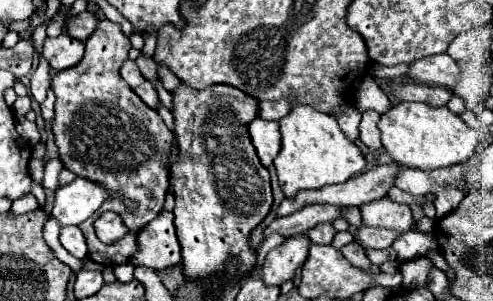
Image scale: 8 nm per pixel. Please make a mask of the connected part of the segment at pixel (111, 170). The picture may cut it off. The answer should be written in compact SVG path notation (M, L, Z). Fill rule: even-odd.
M102 19L98 23L98 29L84 41L86 45L86 53L82 57L82 61L78 65L74 65L72 69L62 69L56 71L52 77L52 91L56 95L56 117L54 117L54 139L56 139L56 147L58 153L62 157L62 163L66 169L70 169L76 177L94 181L104 185L106 189L114 191L116 195L120 195L122 199L134 199L138 201L138 209L134 215L130 215L126 211L126 205L122 199L106 199L102 203L102 207L80 225L80 229L84 231L84 235L88 237L88 259L106 265L106 267L114 267L114 265L122 265L128 263L134 253L138 251L138 231L144 229L152 219L156 219L164 207L164 197L168 193L168 181L170 181L170 171L168 171L168 159L170 159L170 151L172 151L172 143L174 143L174 133L166 127L166 123L162 121L162 117L150 109L136 93L134 89L120 77L120 67L128 57L128 49L130 49L130 39L122 33L118 23L112 23L108 19ZM104 211L114 211L122 217L124 225L128 227L128 235L124 235L120 241L116 241L114 245L104 245L100 243L100 239L94 233L94 221L104 213Z

